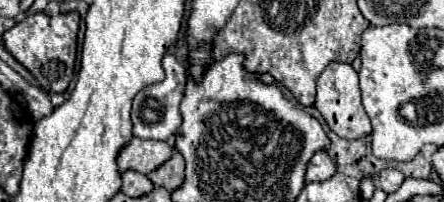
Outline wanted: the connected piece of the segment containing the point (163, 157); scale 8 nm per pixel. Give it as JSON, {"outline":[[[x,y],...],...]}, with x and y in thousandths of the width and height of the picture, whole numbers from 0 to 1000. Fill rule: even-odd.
{"outline":[[[300,678],[286,728],[268,757],[268,847],[313,847],[322,866],[336,866],[354,827],[363,827],[381,777],[390,767],[390,728],[376,718],[376,698],[349,698],[349,688],[313,688]]]}

